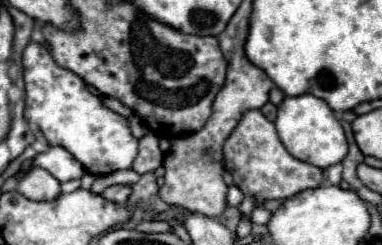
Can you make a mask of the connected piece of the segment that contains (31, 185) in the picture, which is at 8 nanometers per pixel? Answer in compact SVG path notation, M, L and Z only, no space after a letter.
M31 167L17 183L17 191L33 201L53 201L61 193L61 185L45 169Z

